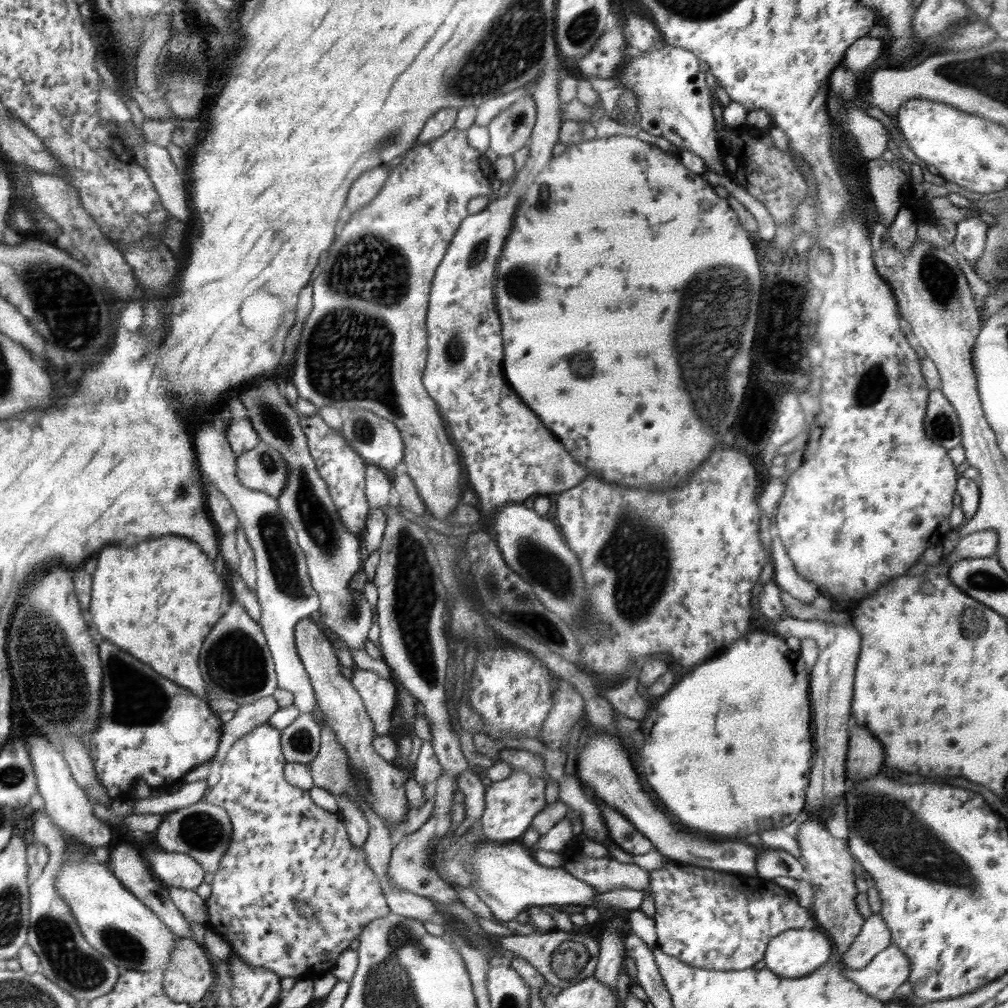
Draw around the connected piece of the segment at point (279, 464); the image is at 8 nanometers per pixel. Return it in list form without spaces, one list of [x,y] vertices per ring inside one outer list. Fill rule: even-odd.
[[[264,442],[235,457],[236,476],[246,487],[276,497],[288,478],[288,465],[283,456]]]

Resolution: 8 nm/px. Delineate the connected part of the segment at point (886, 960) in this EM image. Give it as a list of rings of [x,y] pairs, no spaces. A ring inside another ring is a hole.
[[[891,944],[879,952],[866,968],[852,970],[841,965],[841,971],[855,982],[862,992],[886,1003],[895,997],[896,988],[909,980],[909,966],[905,952]]]

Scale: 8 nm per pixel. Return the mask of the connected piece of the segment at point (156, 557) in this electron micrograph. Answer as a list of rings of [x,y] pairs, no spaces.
[[[166,535],[158,540],[150,540],[150,542],[142,542],[138,544],[134,550],[122,550],[122,548],[114,548],[114,546],[108,546],[108,548],[102,548],[102,552],[98,554],[98,568],[92,576],[92,602],[90,602],[90,612],[92,612],[92,622],[96,626],[96,630],[104,636],[104,640],[116,644],[118,648],[122,648],[124,652],[132,654],[134,658],[138,658],[140,662],[148,664],[152,670],[155,670],[164,678],[172,680],[176,684],[187,688],[192,694],[199,696],[204,700],[209,699],[210,692],[207,690],[203,676],[199,669],[199,654],[204,639],[208,636],[208,632],[212,630],[214,624],[223,615],[220,611],[222,606],[222,598],[224,598],[224,587],[230,587],[229,576],[222,572],[226,578],[220,578],[216,576],[214,572],[214,566],[220,568],[220,564],[212,564],[206,554],[200,550],[197,544],[194,544],[192,540],[184,538],[183,536]]]

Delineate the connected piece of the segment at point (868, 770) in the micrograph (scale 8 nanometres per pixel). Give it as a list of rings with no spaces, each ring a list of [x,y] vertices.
[[[855,726],[849,735],[849,749],[845,764],[845,779],[864,781],[878,774],[884,762],[882,744],[862,726]]]

